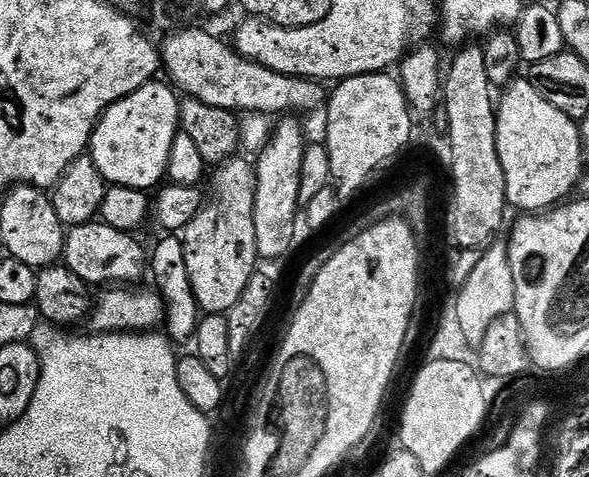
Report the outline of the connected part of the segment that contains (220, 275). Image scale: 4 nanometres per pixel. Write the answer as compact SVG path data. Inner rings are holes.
M243 157L228 159L225 163L220 163L214 168L211 179L211 195L204 202L203 208L197 213L197 217L193 217L193 221L189 221L189 225L183 228L181 238L183 240L183 248L185 249L185 265L189 268L189 281L193 285L193 293L199 302L200 312L209 315L226 315L228 311L233 309L233 305L237 305L237 301L241 301L241 293L245 293L245 285L249 285L249 281L257 274L255 263L260 262L259 250L257 249L257 229L253 229L253 205L255 204L255 169L249 162L246 163Z

